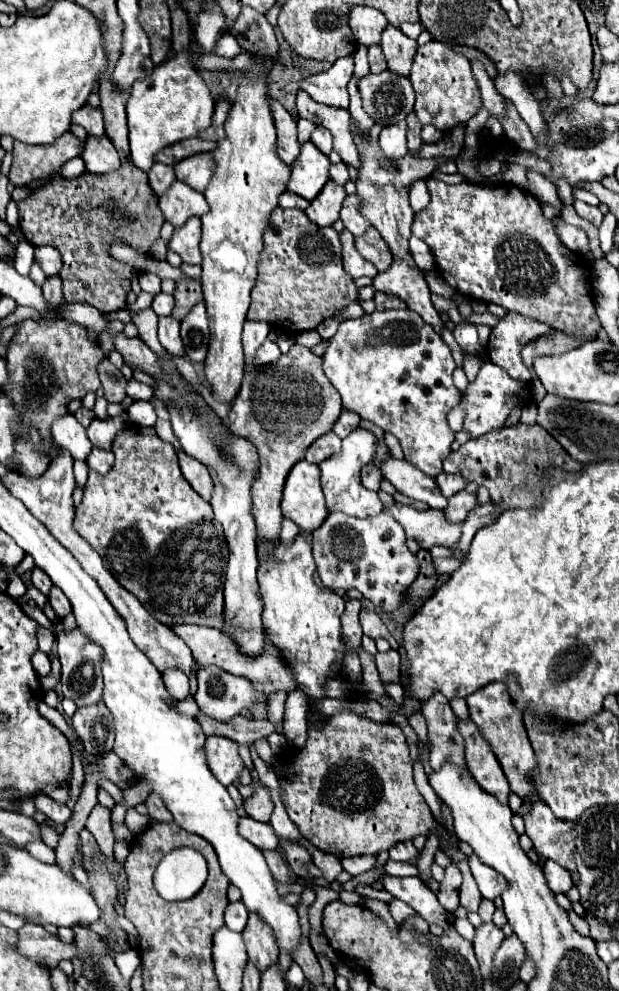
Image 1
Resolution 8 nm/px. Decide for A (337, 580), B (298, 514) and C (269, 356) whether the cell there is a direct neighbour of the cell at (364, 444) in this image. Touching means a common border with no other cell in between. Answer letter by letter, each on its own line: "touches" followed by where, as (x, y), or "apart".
A: touches (354, 516)
B: touches (321, 489)
C: apart

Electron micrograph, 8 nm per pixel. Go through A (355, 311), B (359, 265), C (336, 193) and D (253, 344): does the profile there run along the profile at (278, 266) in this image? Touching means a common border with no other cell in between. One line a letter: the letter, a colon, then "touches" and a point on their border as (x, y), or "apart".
A: touches (343, 307)
B: touches (342, 259)
C: touches (315, 222)
D: touches (261, 321)

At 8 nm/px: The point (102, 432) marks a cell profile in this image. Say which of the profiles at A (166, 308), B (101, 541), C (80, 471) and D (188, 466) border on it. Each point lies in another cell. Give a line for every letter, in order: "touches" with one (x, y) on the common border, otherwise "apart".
A: apart
B: touches (116, 435)
C: apart
D: apart

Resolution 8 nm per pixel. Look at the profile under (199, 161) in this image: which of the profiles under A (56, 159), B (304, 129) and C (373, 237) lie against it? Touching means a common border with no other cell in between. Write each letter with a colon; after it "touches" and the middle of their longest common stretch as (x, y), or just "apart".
A: apart
B: apart
C: apart

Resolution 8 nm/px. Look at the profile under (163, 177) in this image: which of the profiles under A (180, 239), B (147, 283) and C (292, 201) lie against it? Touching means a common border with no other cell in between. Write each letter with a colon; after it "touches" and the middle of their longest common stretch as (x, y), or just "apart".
A: apart
B: apart
C: apart

